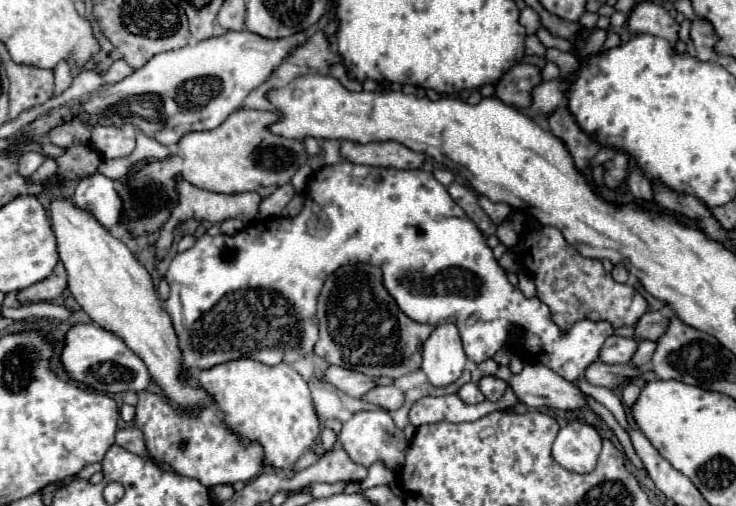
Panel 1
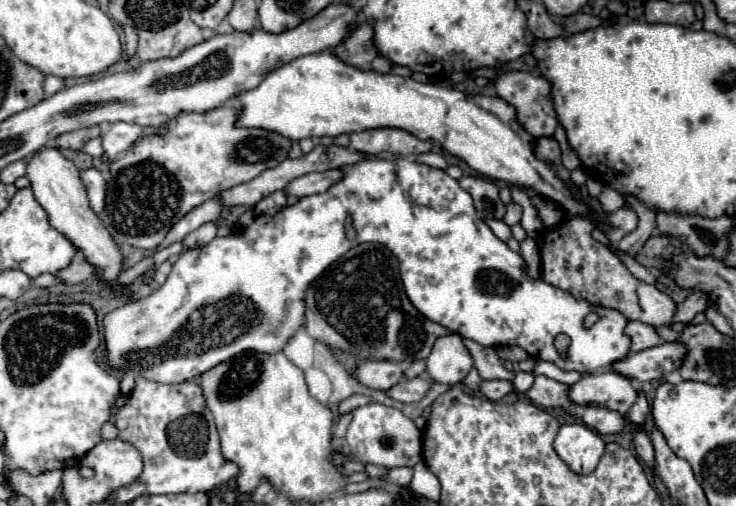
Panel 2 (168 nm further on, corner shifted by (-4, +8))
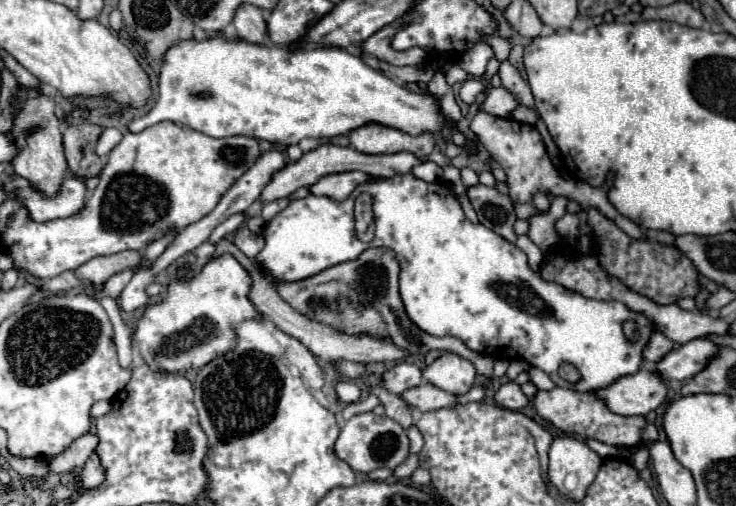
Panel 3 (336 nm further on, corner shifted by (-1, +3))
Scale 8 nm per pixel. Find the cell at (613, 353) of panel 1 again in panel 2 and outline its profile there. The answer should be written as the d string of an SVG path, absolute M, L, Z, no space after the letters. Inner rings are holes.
M631 321L629 323L629 329L625 329L633 341L631 345L631 353L637 353L637 351L643 351L643 349L649 349L649 347L655 347L661 343L655 327L647 325L647 323L641 323L641 321Z

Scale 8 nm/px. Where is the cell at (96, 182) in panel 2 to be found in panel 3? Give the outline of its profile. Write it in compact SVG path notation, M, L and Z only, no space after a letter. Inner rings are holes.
M18 176L6 182L4 188L6 192L16 194L16 198L28 208L32 220L36 222L74 216L78 214L78 210L82 210L82 206L86 206L86 196L88 196L88 188L84 180L74 176L66 176L60 194L56 198L44 198L40 192L32 190L24 178Z

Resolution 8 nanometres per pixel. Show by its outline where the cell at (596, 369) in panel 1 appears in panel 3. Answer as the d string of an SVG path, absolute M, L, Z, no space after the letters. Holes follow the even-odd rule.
M706 338L686 342L656 362L656 374L662 374L664 382L688 380L698 374L716 352L718 346Z

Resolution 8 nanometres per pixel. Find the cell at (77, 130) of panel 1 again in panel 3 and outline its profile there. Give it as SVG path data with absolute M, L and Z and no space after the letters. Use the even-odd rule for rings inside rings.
M90 122L72 124L64 130L64 154L70 172L74 172L80 178L90 178L100 174L104 164L94 152L100 134L102 128Z

